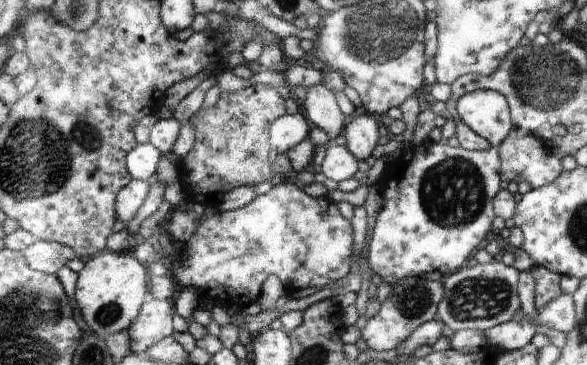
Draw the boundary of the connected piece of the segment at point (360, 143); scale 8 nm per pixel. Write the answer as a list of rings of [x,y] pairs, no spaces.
[[[358,114],[350,124],[345,126],[342,132],[346,138],[345,147],[354,155],[356,160],[366,160],[372,156],[374,148],[378,144],[380,125],[375,115]]]

